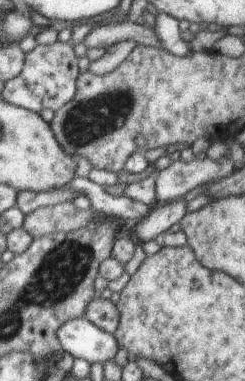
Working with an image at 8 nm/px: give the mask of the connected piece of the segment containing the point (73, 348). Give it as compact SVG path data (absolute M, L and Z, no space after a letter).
M87 317L65 322L59 327L57 337L69 355L83 358L90 364L113 360L119 349L117 336L93 325Z

